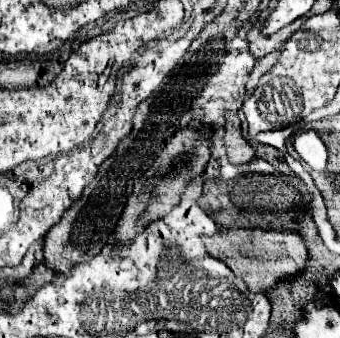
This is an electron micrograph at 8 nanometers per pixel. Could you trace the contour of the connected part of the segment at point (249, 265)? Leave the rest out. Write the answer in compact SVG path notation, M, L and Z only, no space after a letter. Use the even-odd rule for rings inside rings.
M219 229L211 237L203 237L209 255L221 259L237 277L241 277L249 291L265 293L281 279L289 279L305 267L305 243L297 233L263 231L263 229Z

